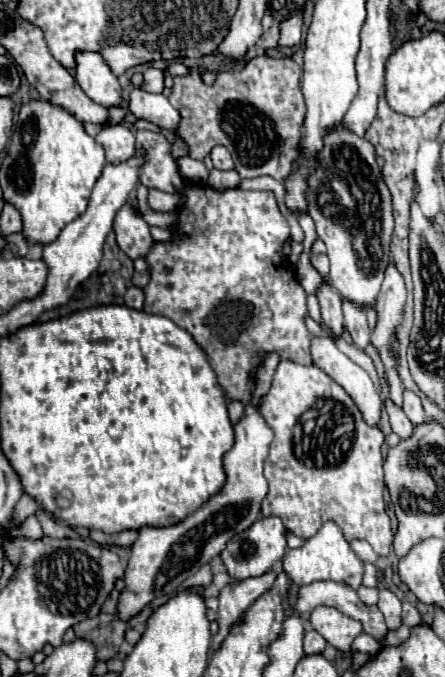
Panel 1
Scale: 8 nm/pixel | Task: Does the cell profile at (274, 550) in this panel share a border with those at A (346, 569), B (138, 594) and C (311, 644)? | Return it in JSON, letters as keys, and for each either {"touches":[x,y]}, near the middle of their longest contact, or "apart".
{"A":{"touches":[282,557]},"B":{"touches":[236,534]},"C":"apart"}

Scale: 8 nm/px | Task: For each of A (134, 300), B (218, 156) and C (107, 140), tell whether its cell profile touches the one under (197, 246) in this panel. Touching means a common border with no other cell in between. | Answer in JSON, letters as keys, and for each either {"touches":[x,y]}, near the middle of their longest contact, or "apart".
{"A":{"touches":[143,299]},"B":"apart","C":{"touches":[135,138]}}

